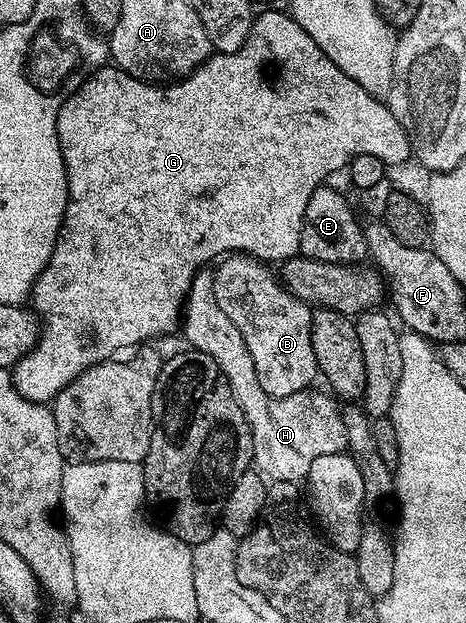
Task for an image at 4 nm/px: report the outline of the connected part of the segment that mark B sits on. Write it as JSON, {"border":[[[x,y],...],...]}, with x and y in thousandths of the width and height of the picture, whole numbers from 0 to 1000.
{"border":[[[500,404],[461,429],[455,461],[468,494],[476,494],[476,501],[485,501],[494,514],[502,514],[511,533],[519,533],[549,592],[567,604],[584,600],[584,620],[579,613],[575,632],[582,639],[612,639],[642,626],[663,624],[676,615],[670,612],[680,612],[682,607],[670,551],[670,498],[648,480],[635,478],[590,438],[584,441],[575,433],[582,432],[558,416],[521,404]]]}

